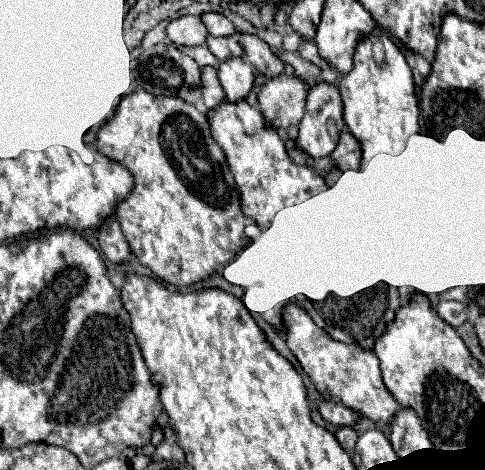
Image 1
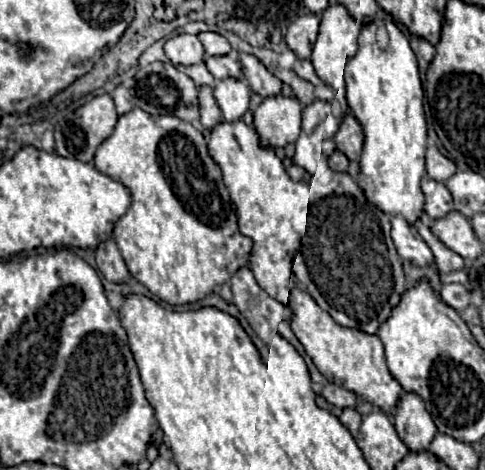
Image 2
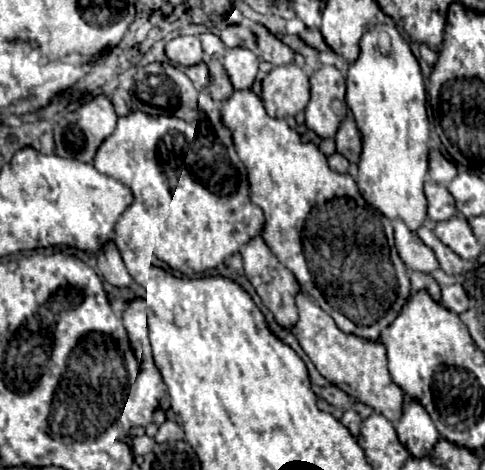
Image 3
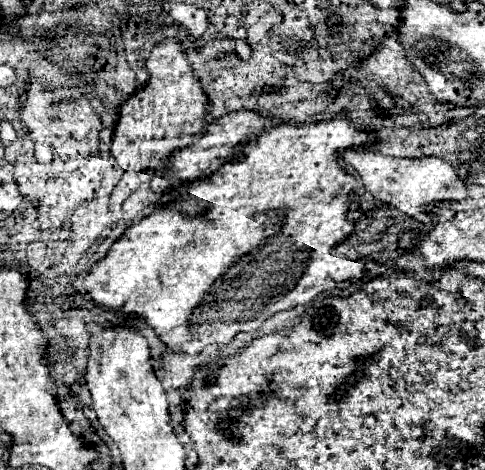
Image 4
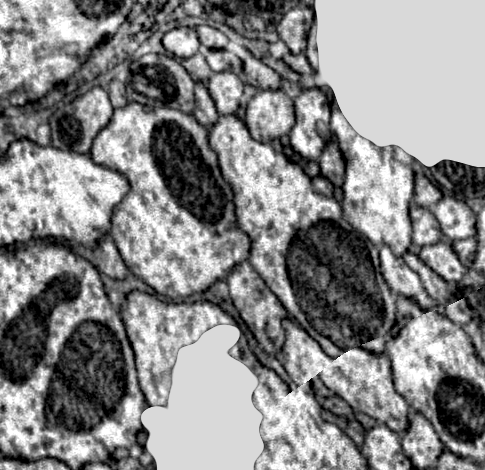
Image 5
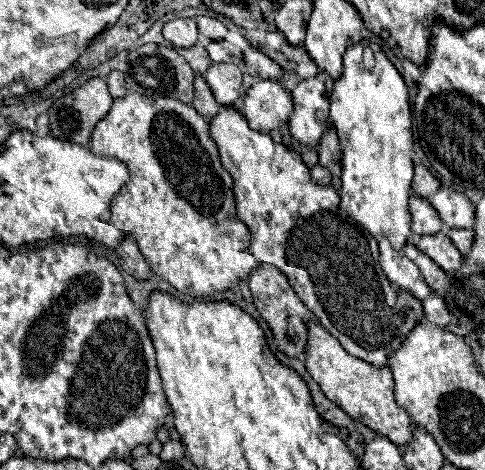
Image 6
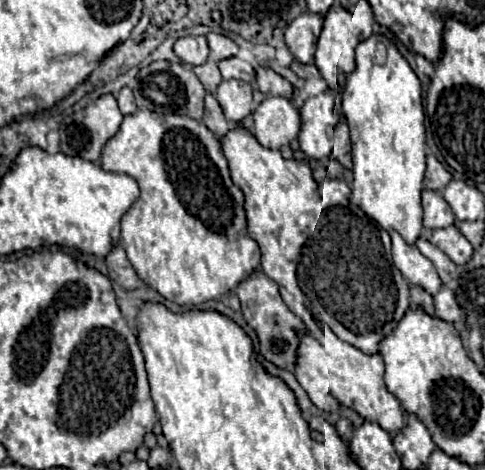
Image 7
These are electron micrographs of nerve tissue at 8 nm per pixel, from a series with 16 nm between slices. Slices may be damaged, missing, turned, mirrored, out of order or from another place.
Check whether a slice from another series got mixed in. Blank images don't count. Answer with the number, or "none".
4

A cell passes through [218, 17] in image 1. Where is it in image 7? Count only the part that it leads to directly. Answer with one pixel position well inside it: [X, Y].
[221, 46]

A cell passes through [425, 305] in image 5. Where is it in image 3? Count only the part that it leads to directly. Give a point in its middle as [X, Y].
[415, 255]

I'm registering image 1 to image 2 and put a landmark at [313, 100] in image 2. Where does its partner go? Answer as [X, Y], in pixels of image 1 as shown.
[317, 82]

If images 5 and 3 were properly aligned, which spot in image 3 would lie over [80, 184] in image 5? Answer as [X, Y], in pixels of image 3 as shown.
[85, 193]

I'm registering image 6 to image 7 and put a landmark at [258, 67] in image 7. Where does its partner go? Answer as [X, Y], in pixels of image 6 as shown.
[248, 52]

